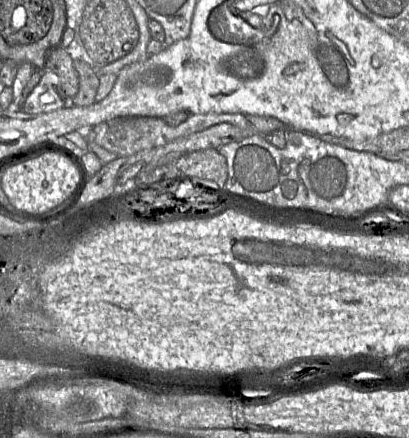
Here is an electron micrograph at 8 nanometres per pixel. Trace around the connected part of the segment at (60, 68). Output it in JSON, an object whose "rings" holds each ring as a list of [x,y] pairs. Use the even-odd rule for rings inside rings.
{"rings":[[[60,46],[49,51],[46,57],[45,69],[55,73],[68,99],[72,99],[79,89],[79,77],[73,65],[71,56]]]}

